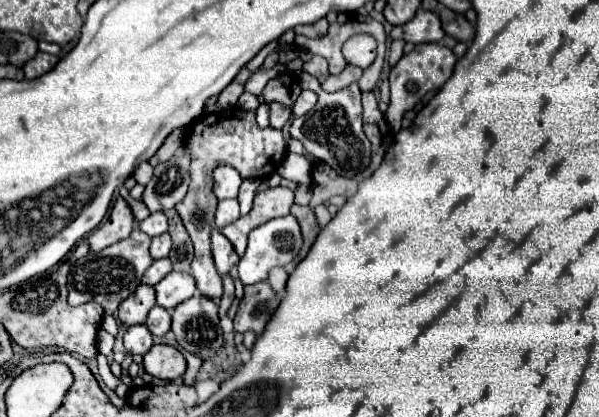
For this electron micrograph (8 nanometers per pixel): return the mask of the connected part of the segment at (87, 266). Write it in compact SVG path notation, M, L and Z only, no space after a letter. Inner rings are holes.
M133 229L133 233L99 253L89 253L83 259L77 259L67 277L69 289L69 305L81 305L87 301L97 301L107 315L113 315L123 299L127 299L141 283L145 269L151 265L149 255L149 241L151 237L145 235L141 229Z

